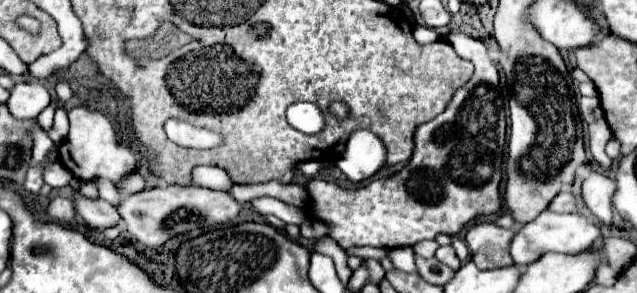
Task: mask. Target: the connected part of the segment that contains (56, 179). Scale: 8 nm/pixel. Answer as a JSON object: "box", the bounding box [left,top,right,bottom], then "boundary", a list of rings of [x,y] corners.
{"box":[43,162,73,188],"boundary":[[[53,162],[53,164],[45,164],[43,178],[51,188],[61,188],[61,186],[69,186],[73,174],[61,162]]]}

